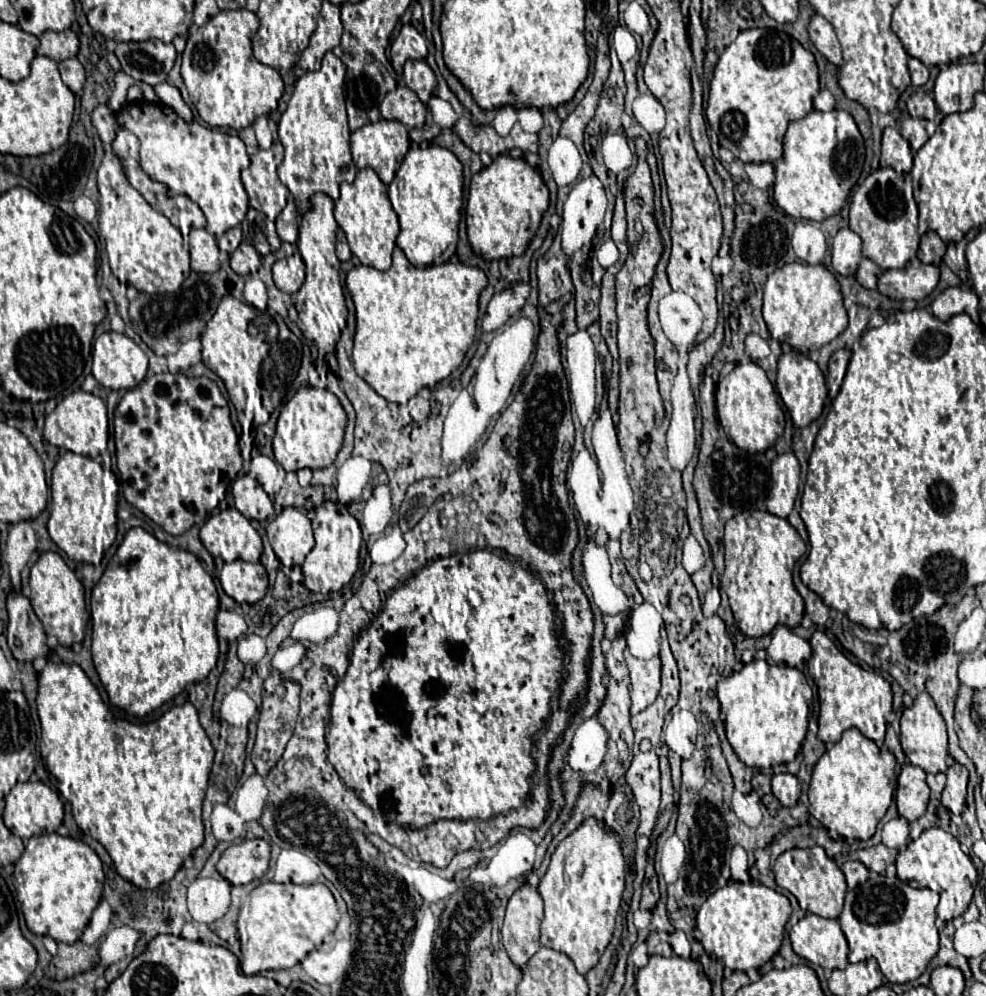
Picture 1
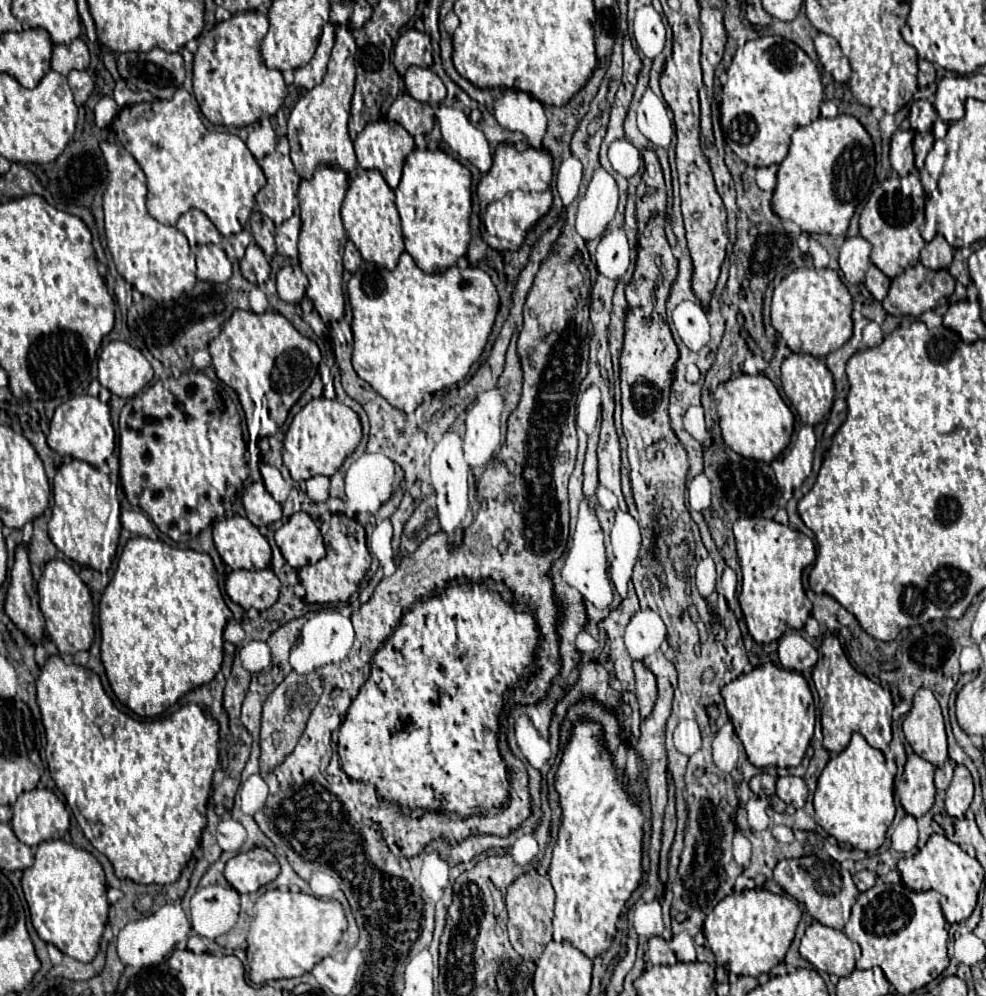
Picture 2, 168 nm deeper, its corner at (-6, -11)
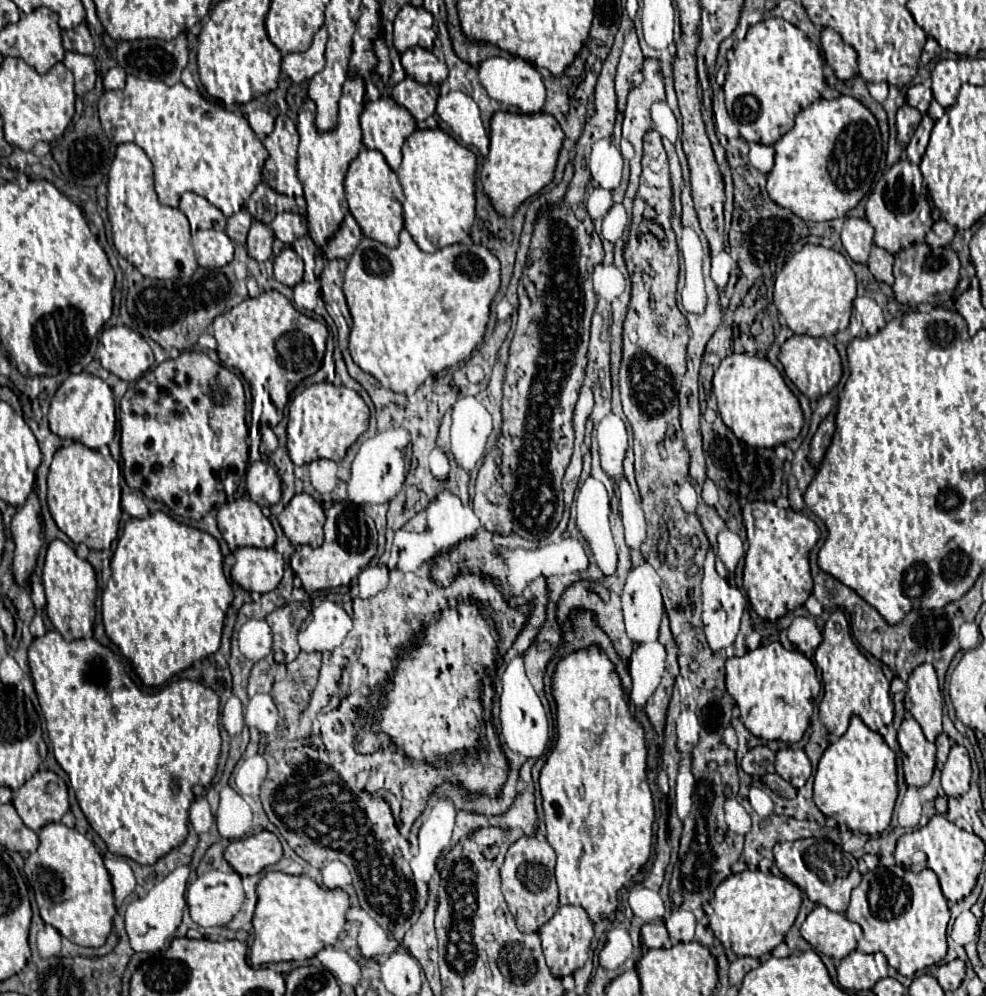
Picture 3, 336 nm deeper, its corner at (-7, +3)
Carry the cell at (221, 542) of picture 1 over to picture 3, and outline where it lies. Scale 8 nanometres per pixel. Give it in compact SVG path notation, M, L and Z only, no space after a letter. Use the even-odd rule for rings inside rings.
M241 497L241 499L225 503L217 513L217 525L223 533L223 539L227 543L233 541L235 547L273 547L277 539L271 521L261 513L259 505L253 503L249 497Z

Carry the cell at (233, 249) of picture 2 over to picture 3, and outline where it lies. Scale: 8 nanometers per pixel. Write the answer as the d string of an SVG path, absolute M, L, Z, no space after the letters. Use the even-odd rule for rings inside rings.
M247 211L235 213L233 217L229 217L225 233L229 235L231 241L235 241L235 243L239 243L239 245L245 245L247 234L251 227L251 221L253 221L253 217L251 217Z

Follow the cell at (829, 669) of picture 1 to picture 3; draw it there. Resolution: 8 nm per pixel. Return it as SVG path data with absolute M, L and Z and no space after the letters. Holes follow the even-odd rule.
M841 609L833 611L827 619L823 629L823 641L817 647L815 661L823 671L825 695L819 705L819 719L827 727L827 731L835 737L841 737L847 731L851 715L857 715L869 729L881 733L885 741L893 747L897 739L895 735L889 735L889 723L893 721L893 699L889 693L889 681L881 667L871 665L869 659L857 649L851 639L849 621Z

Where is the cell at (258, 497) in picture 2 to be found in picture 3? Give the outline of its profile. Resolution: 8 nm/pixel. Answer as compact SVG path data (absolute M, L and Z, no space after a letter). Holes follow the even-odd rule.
M255 461L247 469L247 493L261 507L271 507L281 499L281 479L273 465Z

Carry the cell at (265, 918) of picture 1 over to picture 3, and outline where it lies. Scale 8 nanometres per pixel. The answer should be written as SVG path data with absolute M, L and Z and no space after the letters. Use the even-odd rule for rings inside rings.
M269 871L257 885L257 909L253 915L253 945L251 945L251 963L255 967L279 961L303 961L315 957L325 945L335 945L345 927L345 913L349 911L349 897L343 889L323 889L307 875L287 875L281 871Z

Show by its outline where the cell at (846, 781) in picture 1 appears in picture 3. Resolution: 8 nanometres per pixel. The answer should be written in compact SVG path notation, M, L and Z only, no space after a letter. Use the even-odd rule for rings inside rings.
M857 715L851 717L849 729L829 743L819 759L813 783L813 801L819 811L847 825L853 833L875 835L889 827L897 800L896 754L885 739L871 731Z

